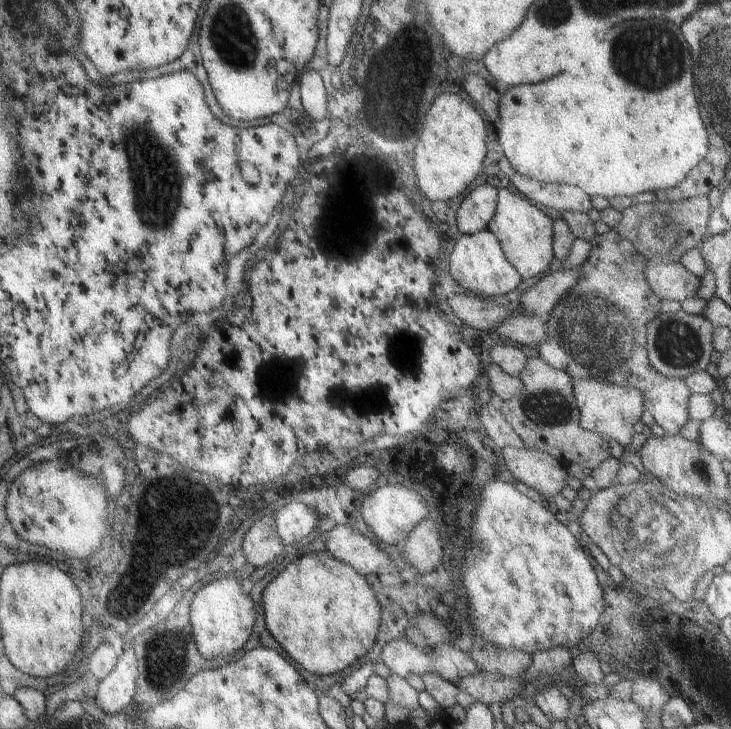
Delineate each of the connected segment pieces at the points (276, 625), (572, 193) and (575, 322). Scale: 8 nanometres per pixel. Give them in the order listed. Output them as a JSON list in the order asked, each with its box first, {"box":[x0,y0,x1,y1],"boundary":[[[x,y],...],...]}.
[{"box":[261,552,381,676],"boundary":[[[309,552],[309,554],[303,554],[301,558],[291,560],[291,562],[265,586],[261,600],[263,600],[263,620],[265,622],[265,628],[267,628],[267,632],[269,632],[269,636],[281,646],[283,652],[285,652],[293,662],[299,664],[299,666],[305,668],[305,670],[311,672],[311,674],[318,674],[321,676],[336,674],[347,666],[355,664],[356,660],[359,660],[359,658],[373,646],[376,634],[378,633],[381,612],[379,612],[379,602],[377,602],[377,598],[375,598],[375,594],[373,594],[373,589],[362,574],[355,572],[348,564],[331,558],[327,552]]]},{"box":[509,174,590,213],"boundary":[[[509,174],[511,189],[533,201],[537,206],[547,206],[553,210],[587,213],[590,209],[590,196],[576,186],[557,183],[543,183],[535,179]]]},{"box":[537,228,690,435],"boundary":[[[613,228],[601,235],[594,234],[588,257],[579,266],[580,278],[563,294],[561,300],[545,314],[545,342],[537,346],[538,356],[557,370],[573,378],[589,378],[615,386],[628,386],[641,392],[643,410],[647,411],[665,435],[675,435],[687,422],[687,400],[690,392],[683,379],[661,376],[650,364],[646,355],[647,322],[657,316],[660,299],[651,292],[645,280],[645,257],[634,246],[619,236]]]}]

